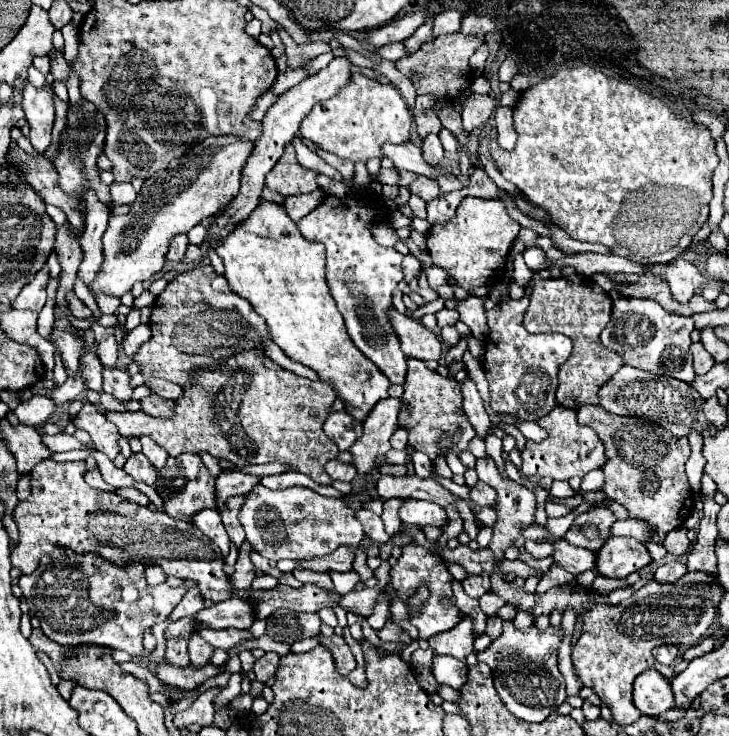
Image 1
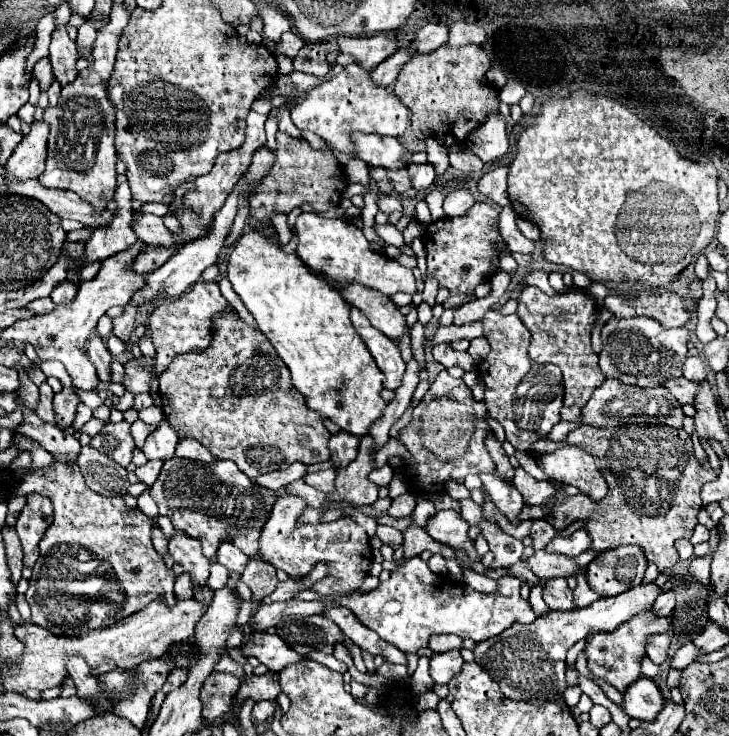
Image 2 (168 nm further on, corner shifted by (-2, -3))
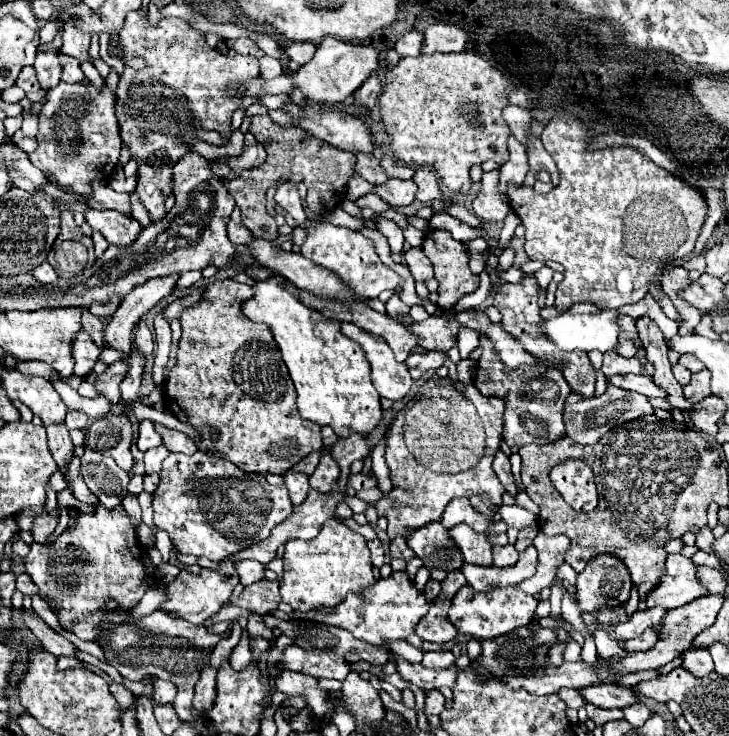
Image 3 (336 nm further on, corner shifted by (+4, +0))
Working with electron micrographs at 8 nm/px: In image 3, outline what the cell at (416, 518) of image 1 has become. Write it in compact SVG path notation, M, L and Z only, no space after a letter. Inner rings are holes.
M459 524L451 528L451 538L455 538L459 550L465 556L465 562L477 564L477 566L491 566L493 564L493 554L491 554L491 544L485 534L473 532L467 524Z

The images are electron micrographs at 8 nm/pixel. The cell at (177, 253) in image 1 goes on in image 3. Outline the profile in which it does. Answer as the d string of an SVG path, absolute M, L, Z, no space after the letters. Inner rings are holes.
M47 178L49 184L57 186L59 190L63 192L69 192L75 200L83 200L89 208L95 208L95 210L119 210L119 212L131 212L131 202L129 202L129 194L119 194L115 192L109 184L105 182L91 182L91 188L93 192L87 194L87 196L81 196L81 194L75 194L71 190L71 186L61 186L55 182L55 178Z

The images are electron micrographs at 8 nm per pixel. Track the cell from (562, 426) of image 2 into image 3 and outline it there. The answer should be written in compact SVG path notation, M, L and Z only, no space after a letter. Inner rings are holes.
M607 386L607 392L599 398L583 398L577 404L567 404L563 416L565 416L567 436L581 446L591 446L591 444L597 444L611 428L621 426L631 420L637 420L647 414L653 414L653 406L649 404L649 400L645 396L635 394L635 392L627 392L623 388Z

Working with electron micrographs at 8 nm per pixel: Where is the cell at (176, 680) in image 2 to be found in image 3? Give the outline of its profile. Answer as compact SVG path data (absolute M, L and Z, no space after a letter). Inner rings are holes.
M155 680L153 682L155 704L173 704L175 694L177 694L177 688L173 682L167 682L167 680Z

